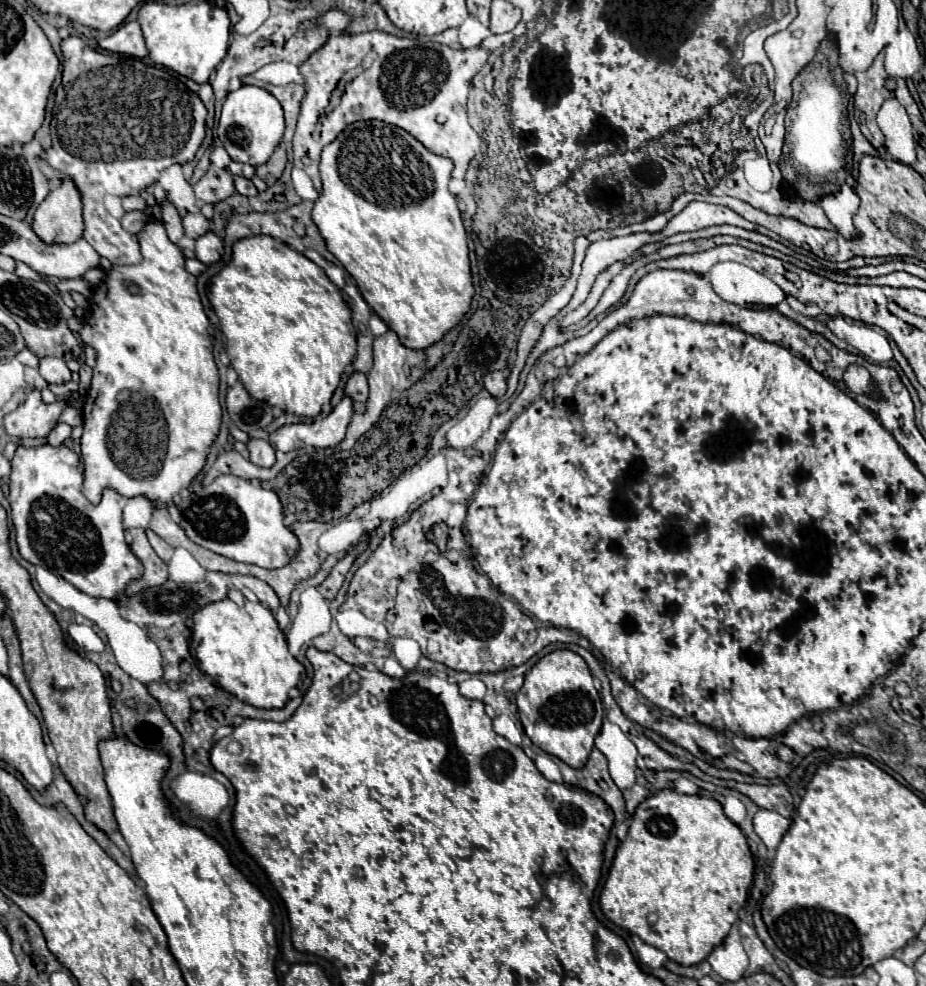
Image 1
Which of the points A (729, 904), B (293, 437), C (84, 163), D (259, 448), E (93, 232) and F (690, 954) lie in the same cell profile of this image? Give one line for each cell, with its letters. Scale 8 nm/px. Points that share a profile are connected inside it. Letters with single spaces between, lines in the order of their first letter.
A F
B
C E
D

